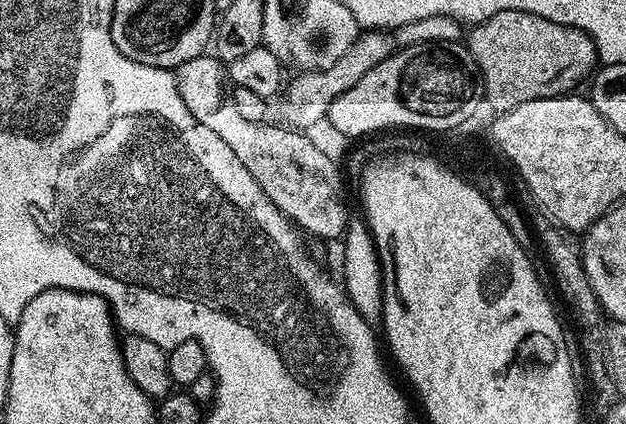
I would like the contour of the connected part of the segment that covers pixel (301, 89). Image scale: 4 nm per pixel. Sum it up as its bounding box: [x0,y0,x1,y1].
[273,32,397,131]

